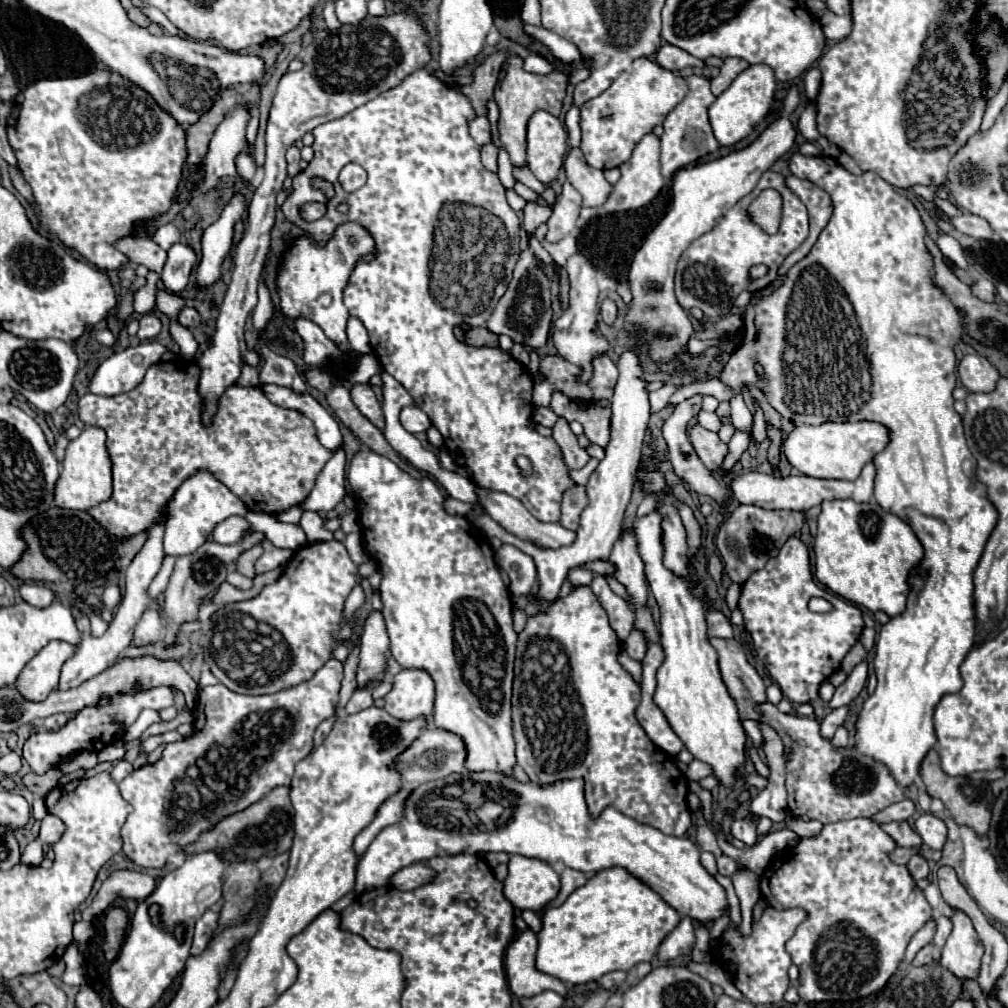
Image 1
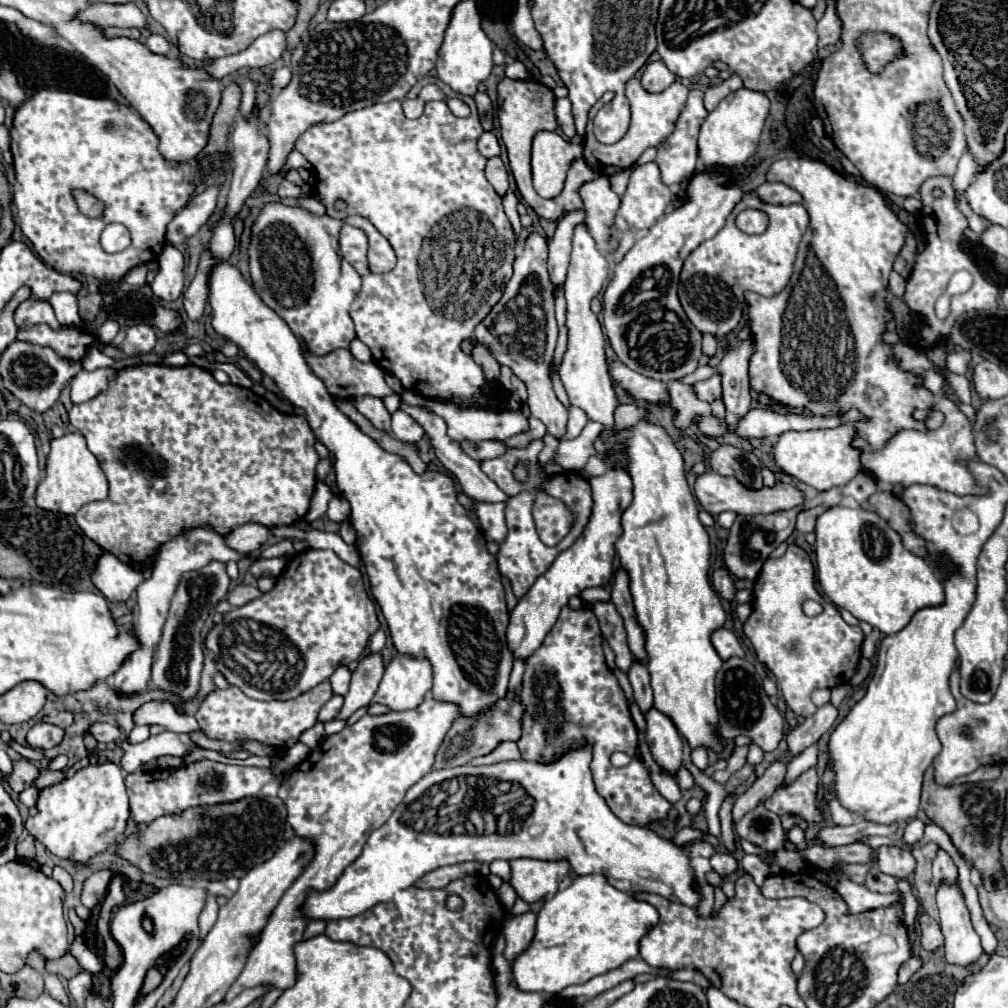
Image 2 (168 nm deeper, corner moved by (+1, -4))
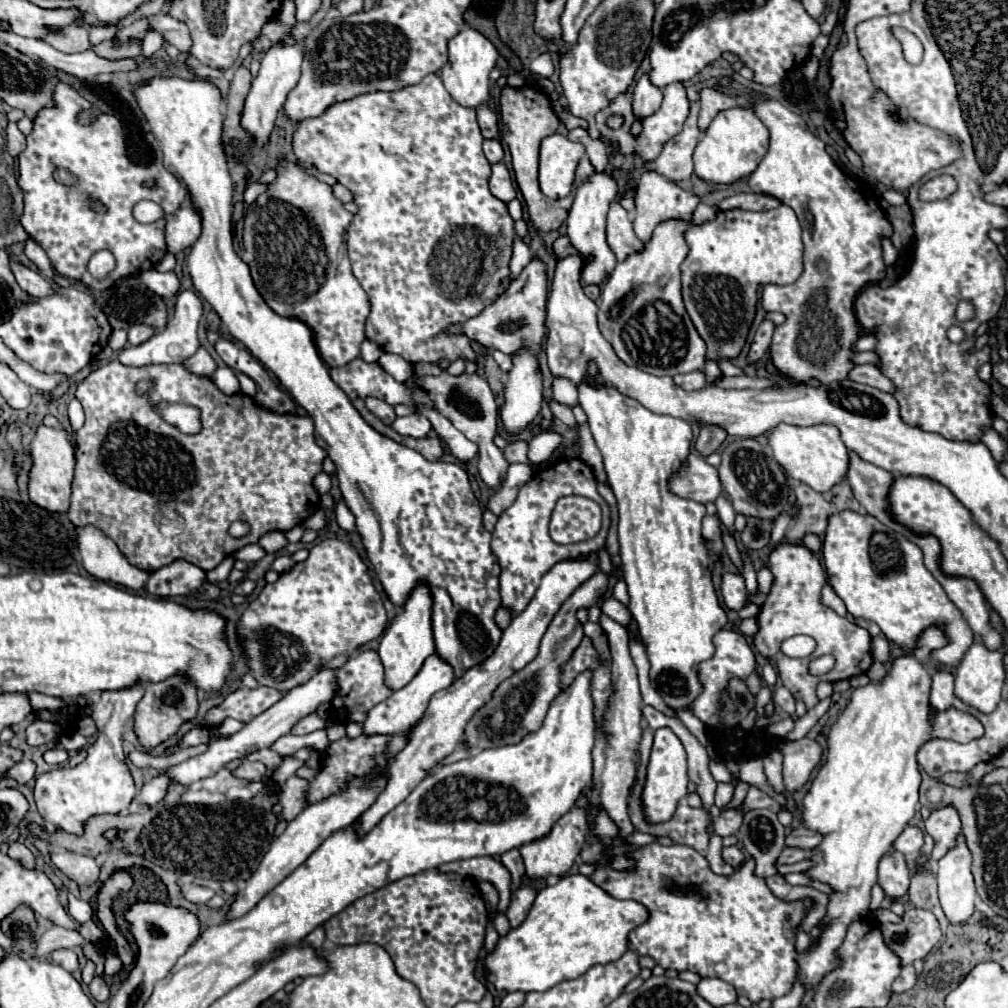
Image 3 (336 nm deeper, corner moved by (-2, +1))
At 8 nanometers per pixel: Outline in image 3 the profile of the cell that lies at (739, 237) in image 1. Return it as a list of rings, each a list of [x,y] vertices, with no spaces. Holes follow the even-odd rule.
[[[786,204],[768,212],[744,212],[740,208],[718,212],[716,220],[692,226],[686,232],[690,252],[682,262],[682,298],[686,310],[708,346],[708,358],[736,358],[746,344],[756,314],[758,288],[764,284],[792,284],[802,272],[802,228]]]

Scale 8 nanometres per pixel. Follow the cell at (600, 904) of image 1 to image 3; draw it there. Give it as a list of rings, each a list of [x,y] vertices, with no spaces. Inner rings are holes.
[[[574,874],[562,876],[556,886],[546,886],[538,892],[534,906],[522,926],[500,938],[496,950],[486,956],[490,980],[496,990],[520,990],[520,992],[544,992],[562,980],[574,980],[588,972],[596,964],[608,964],[618,960],[628,950],[628,934],[648,920],[648,908],[636,904],[636,900],[618,900],[596,886],[588,876]]]

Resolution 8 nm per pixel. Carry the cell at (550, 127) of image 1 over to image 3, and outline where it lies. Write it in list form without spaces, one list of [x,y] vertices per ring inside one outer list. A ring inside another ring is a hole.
[[[552,134],[540,144],[540,190],[548,198],[564,198],[572,190],[574,170],[586,154],[584,144]]]

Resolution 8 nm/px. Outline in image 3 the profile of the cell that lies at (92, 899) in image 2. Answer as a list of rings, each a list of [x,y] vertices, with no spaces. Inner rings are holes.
[[[60,850],[52,854],[52,864],[60,868],[70,880],[74,880],[78,886],[92,886],[98,882],[98,864],[90,856],[74,854],[68,850]]]

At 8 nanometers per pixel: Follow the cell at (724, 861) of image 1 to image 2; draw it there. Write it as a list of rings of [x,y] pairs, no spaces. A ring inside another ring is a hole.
[[[715,853],[711,857],[711,867],[721,875],[721,877],[727,877],[731,873],[737,871],[737,861],[731,853]]]

